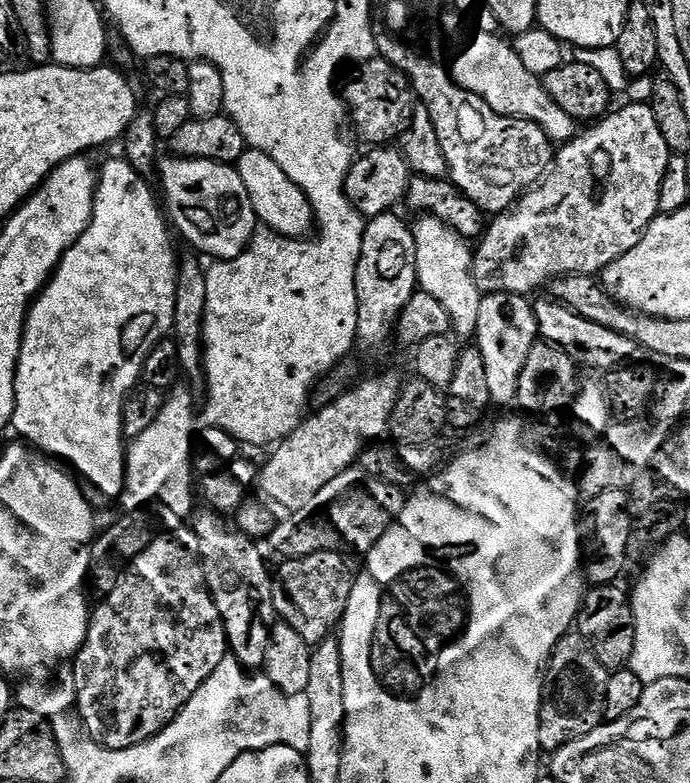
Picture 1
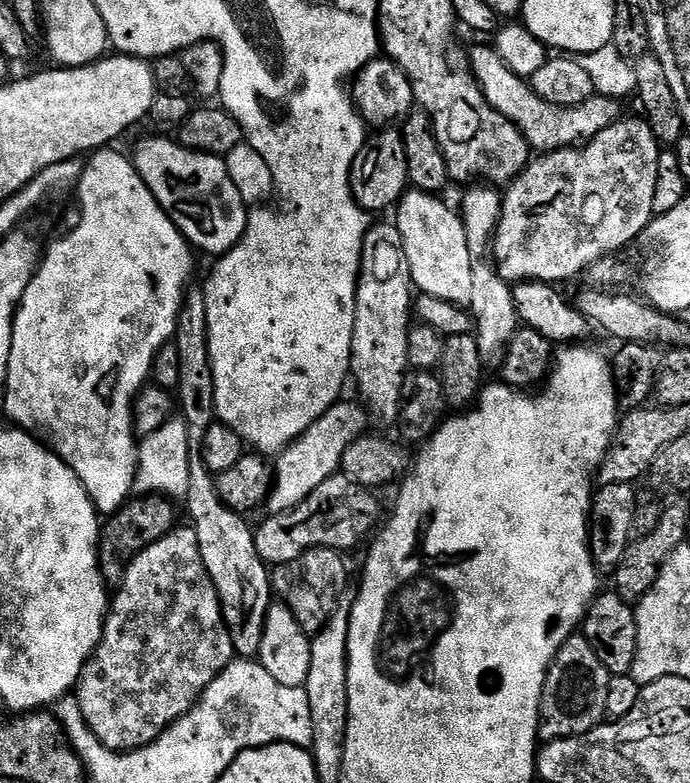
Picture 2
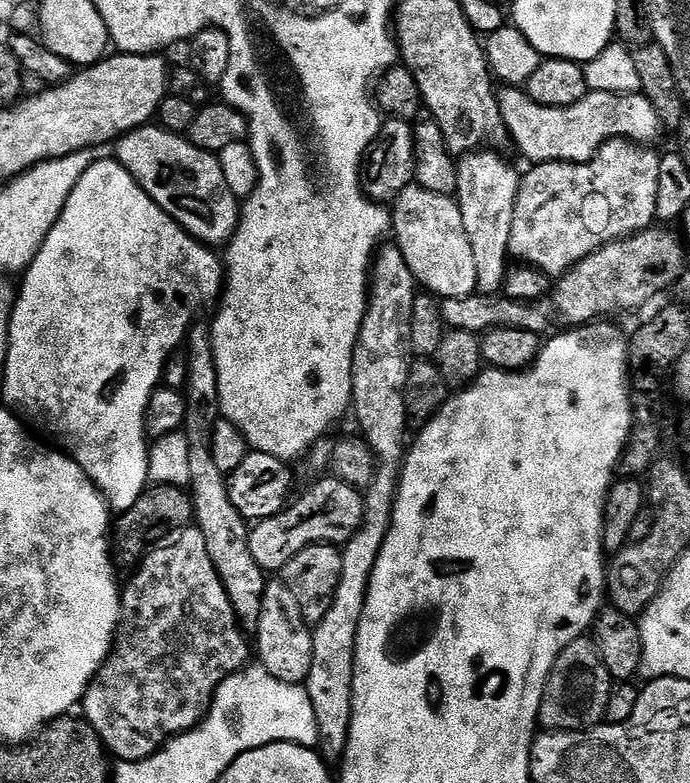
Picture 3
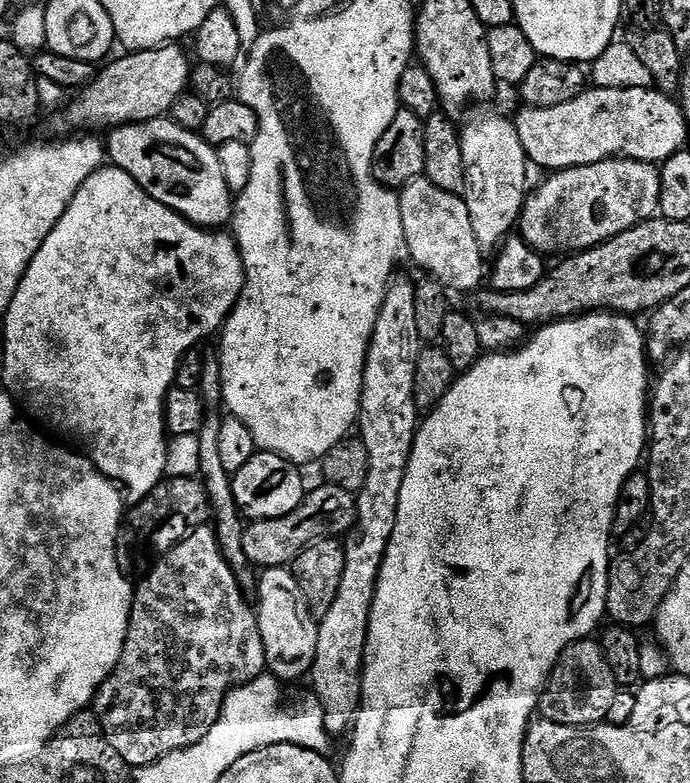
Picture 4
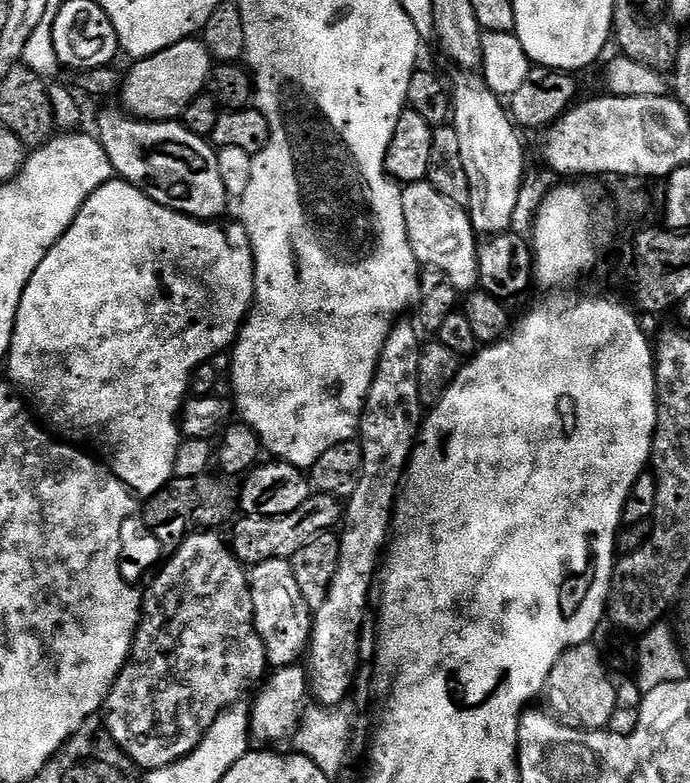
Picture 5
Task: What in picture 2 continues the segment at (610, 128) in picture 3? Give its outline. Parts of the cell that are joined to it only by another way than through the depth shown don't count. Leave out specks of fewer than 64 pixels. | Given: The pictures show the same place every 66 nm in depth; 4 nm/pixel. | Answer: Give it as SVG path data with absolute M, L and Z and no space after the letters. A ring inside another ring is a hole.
M495 47L471 49L470 67L472 75L479 82L490 106L501 112L508 120L514 121L528 140L529 147L535 151L538 149L538 152L547 154L587 142L621 119L620 106L622 104L619 99L608 99L597 94L584 104L573 108L559 108L538 98L538 94L534 94L531 83L525 77L514 74L514 70L510 70L506 62L502 62Z

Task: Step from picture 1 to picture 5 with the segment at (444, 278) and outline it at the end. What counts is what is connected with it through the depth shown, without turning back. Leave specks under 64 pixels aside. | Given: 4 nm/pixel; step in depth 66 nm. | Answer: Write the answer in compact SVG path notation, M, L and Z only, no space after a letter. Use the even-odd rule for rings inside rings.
M417 182L402 188L402 214L406 214L406 230L410 246L421 265L438 266L458 290L477 287L478 233L472 229L472 219L461 205L454 203L432 184Z

